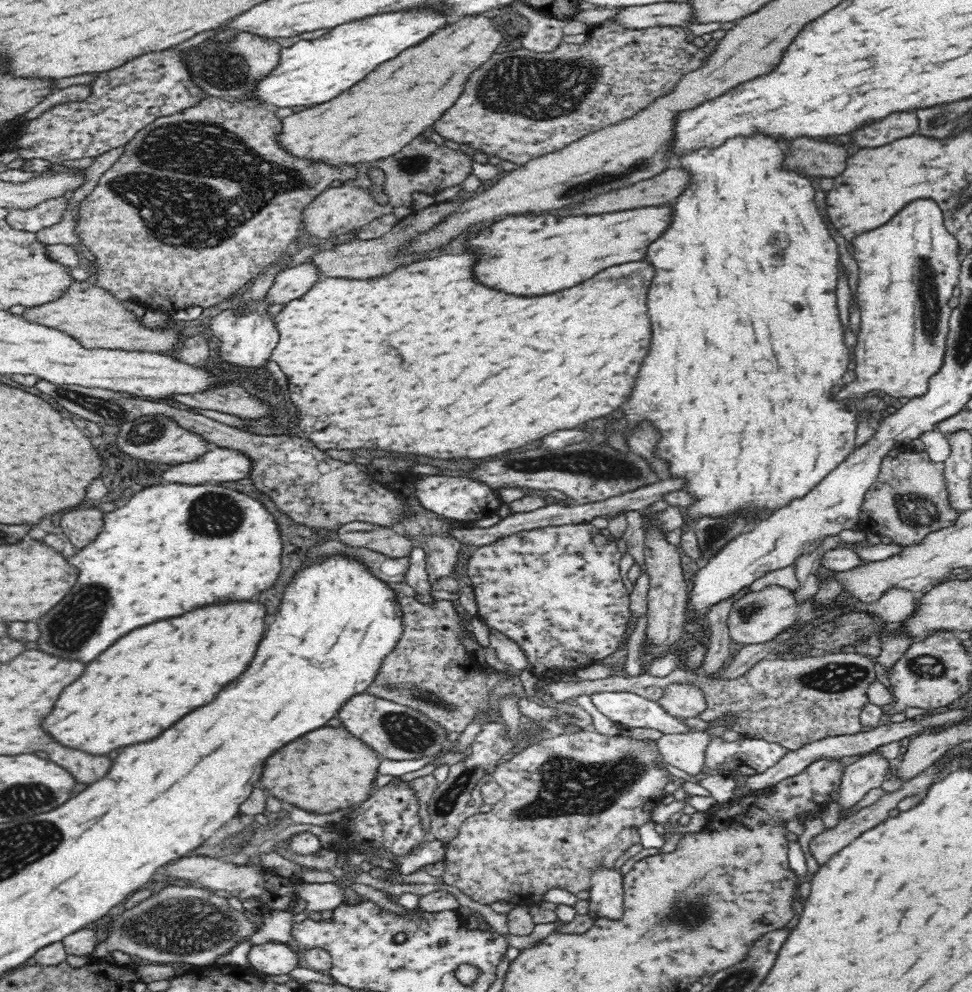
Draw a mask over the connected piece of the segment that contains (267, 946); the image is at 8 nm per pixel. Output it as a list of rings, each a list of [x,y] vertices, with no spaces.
[[[272,941],[252,946],[248,960],[253,971],[278,976],[288,974],[298,967],[300,957],[288,944]]]

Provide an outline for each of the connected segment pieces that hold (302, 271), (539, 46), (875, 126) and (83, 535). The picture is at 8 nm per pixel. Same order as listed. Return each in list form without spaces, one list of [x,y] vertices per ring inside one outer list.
[[[304,262],[294,268],[281,271],[275,278],[274,284],[266,294],[268,306],[272,304],[286,304],[300,298],[308,292],[316,282],[322,278],[316,264]]]
[[[517,2],[514,7],[520,15],[526,16],[530,23],[530,28],[521,37],[522,48],[538,53],[552,52],[563,43],[562,28],[567,20],[544,15],[522,2]]]
[[[894,112],[892,116],[872,122],[854,132],[854,144],[862,148],[884,146],[892,140],[912,136],[918,130],[918,118],[912,112]]]
[[[86,508],[86,510],[72,510],[62,516],[62,530],[70,538],[70,542],[80,550],[88,546],[102,530],[104,525],[102,512],[98,508]]]

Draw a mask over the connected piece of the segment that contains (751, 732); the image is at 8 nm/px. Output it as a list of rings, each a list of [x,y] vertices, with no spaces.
[[[842,652],[793,660],[770,656],[758,661],[734,680],[706,677],[701,672],[692,673],[678,667],[662,678],[644,672],[643,675],[629,677],[610,675],[594,681],[547,682],[544,688],[538,690],[538,695],[550,694],[554,701],[560,703],[600,692],[632,692],[657,702],[669,685],[692,685],[702,690],[707,702],[707,710],[699,714],[702,720],[711,722],[731,714],[735,718],[732,729],[740,735],[772,742],[793,751],[824,738],[862,731],[860,716],[869,702],[868,688],[876,679],[874,662],[868,655]]]

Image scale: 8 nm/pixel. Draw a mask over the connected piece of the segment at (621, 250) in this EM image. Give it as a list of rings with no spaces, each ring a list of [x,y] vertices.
[[[666,204],[604,216],[508,215],[467,240],[472,238],[474,254],[482,258],[476,264],[476,278],[482,284],[518,296],[542,296],[572,288],[604,268],[642,260],[648,244],[664,234],[670,218],[672,208]]]

